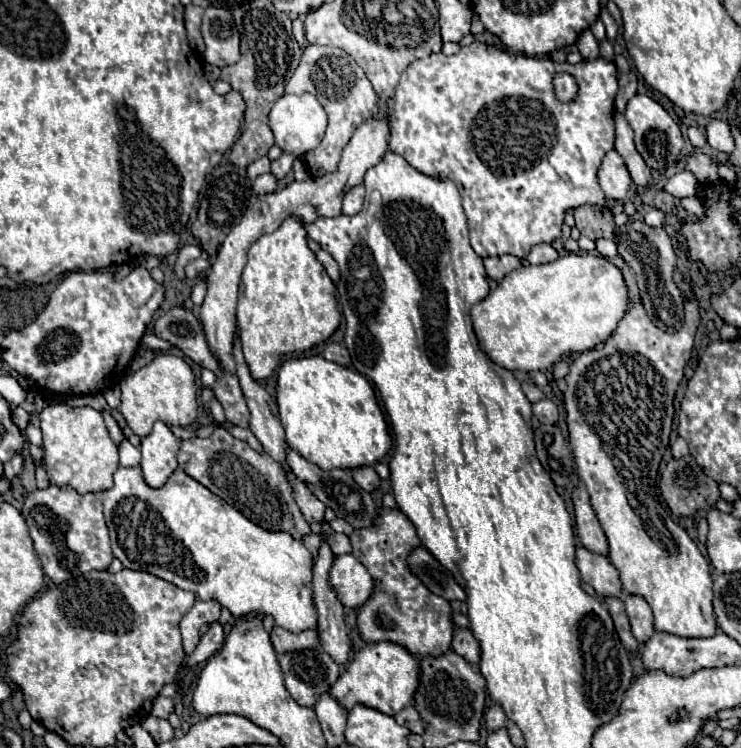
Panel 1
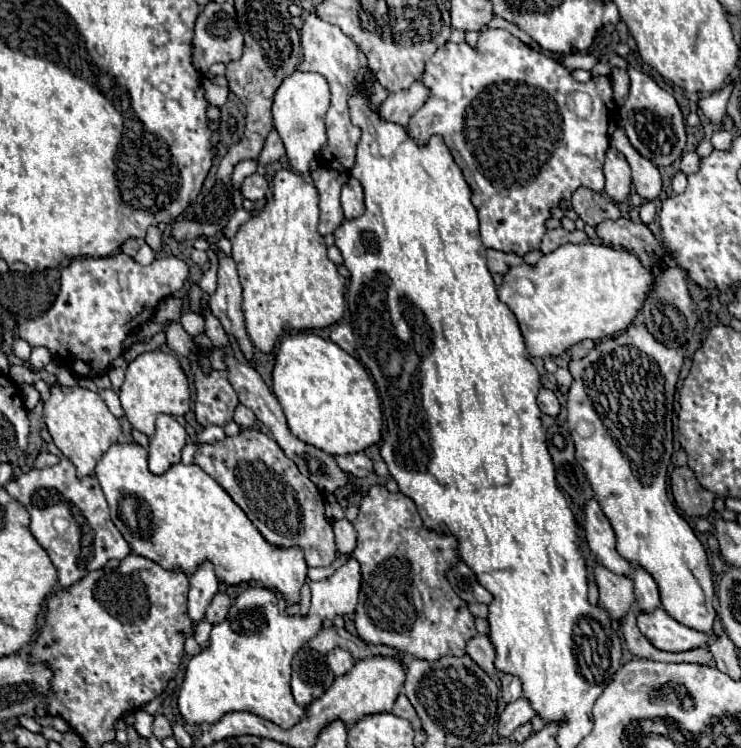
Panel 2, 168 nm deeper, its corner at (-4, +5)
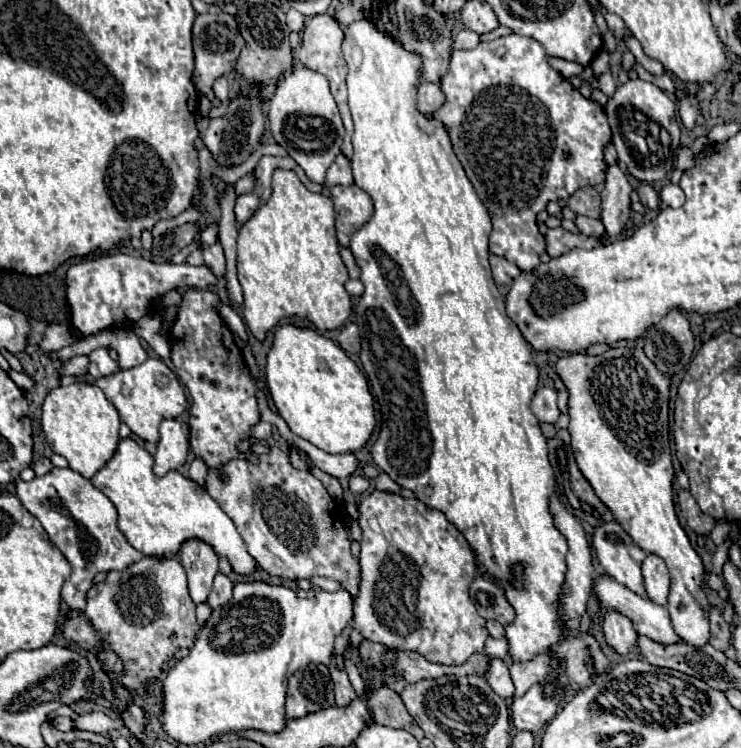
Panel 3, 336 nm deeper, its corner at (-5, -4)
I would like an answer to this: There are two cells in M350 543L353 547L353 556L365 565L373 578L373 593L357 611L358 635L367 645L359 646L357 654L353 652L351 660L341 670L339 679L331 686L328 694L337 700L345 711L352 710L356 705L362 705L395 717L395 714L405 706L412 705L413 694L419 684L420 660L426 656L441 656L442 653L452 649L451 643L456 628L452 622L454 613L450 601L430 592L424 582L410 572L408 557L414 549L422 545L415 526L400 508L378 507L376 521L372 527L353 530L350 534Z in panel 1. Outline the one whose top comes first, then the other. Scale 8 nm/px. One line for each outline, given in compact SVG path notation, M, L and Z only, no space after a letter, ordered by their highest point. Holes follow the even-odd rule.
M378 507L372 527L353 530L350 543L353 556L365 565L373 578L373 593L357 611L358 635L362 640L399 644L419 661L426 656L441 656L452 649L456 627L452 622L454 613L450 601L430 592L424 582L410 572L408 557L422 545L406 514L400 508Z
M393 642L367 643L365 647L359 646L358 649L359 652L357 654L353 652L348 665L341 670L339 679L329 689L328 694L337 700L341 708L349 711L356 705L362 705L378 710L382 714L387 714L387 716L395 717L395 714L403 710L405 706L412 705L413 694L417 691L419 684L419 659L415 658L408 650L405 650L403 646L393 644Z

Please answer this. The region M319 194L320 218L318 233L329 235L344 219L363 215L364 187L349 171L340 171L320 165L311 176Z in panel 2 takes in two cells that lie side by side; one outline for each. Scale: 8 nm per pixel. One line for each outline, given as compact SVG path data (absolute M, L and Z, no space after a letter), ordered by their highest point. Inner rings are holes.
M320 165L320 168L312 173L312 184L319 194L318 233L321 236L329 235L338 224L342 223L344 215L340 203L340 192L349 177L349 171L335 170L324 165Z
M350 176L343 184L340 192L340 203L344 219L353 219L363 215L365 211L364 187L356 177Z

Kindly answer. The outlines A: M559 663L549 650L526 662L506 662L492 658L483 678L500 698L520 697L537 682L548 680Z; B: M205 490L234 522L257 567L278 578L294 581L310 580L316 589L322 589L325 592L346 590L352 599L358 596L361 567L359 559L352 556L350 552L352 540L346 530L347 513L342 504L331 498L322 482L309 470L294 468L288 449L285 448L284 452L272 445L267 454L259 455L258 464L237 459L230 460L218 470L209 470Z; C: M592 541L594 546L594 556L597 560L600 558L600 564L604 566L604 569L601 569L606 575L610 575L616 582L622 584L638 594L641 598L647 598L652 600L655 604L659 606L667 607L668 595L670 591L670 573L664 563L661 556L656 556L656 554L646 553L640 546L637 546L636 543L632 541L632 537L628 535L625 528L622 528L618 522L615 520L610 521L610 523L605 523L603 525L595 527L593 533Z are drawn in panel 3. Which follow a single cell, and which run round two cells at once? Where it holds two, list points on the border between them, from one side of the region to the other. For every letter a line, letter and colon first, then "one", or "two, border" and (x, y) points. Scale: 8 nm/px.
A: two, border (508, 662), (507, 667), (513, 683), (515, 696)
B: one
C: two, border (647, 553), (640, 564), (647, 597)

